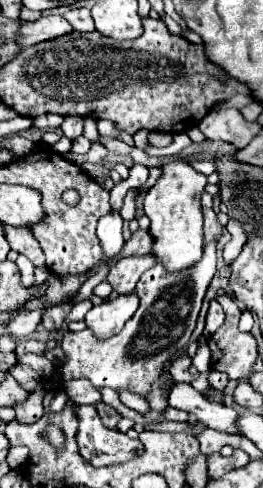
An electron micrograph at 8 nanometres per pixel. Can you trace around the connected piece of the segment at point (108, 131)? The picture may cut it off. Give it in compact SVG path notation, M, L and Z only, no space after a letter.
M97 120L97 130L105 138L119 138L119 134L121 134L121 130L115 128L115 124L109 120Z

